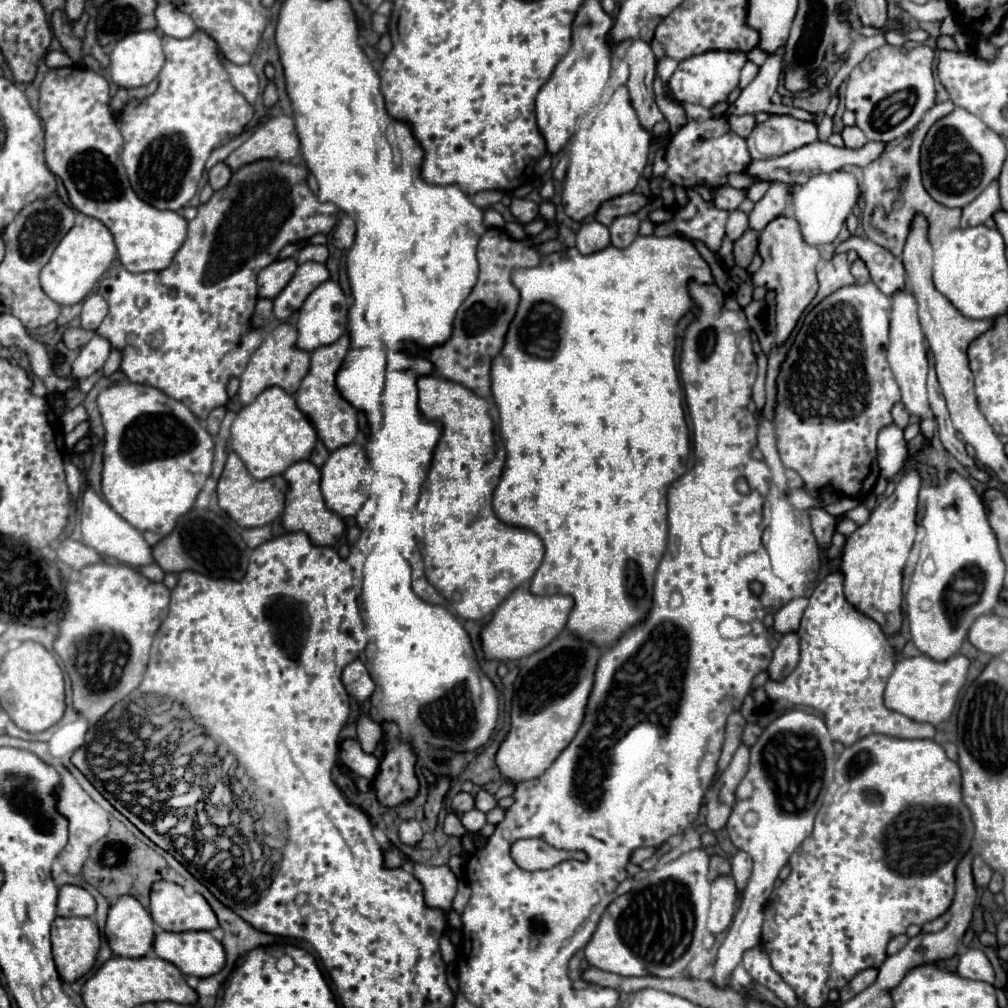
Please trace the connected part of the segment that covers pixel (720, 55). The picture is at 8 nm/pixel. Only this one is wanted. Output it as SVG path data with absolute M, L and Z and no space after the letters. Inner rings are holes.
M704 52L700 56L692 56L684 62L680 62L678 72L670 80L670 90L678 100L694 98L706 106L712 108L718 102L724 102L728 94L738 86L740 80L740 70L746 64L746 54L744 52Z

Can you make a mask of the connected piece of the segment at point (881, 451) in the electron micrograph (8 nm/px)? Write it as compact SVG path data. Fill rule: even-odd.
M896 424L884 426L878 432L878 466L880 466L880 474L884 478L892 478L896 476L904 462L906 462L908 450L906 450L906 440L902 436L902 428L898 428Z

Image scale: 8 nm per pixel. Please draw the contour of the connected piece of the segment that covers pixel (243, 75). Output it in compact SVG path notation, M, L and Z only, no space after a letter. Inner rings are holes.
M218 54L218 56L220 56L220 62L224 64L224 68L226 68L226 72L228 72L230 82L234 84L234 88L236 88L250 104L254 104L254 100L256 100L258 94L260 94L260 86L258 86L258 78L256 78L252 66L250 66L250 64L238 66L238 64L232 64L230 60L224 60L222 54Z

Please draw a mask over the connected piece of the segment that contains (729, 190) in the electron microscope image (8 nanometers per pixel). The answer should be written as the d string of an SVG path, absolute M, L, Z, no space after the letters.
M722 186L716 194L714 194L714 204L718 206L718 208L722 208L722 210L736 210L738 208L738 204L746 198L746 188L744 190L736 190L736 188L732 188L732 186Z

